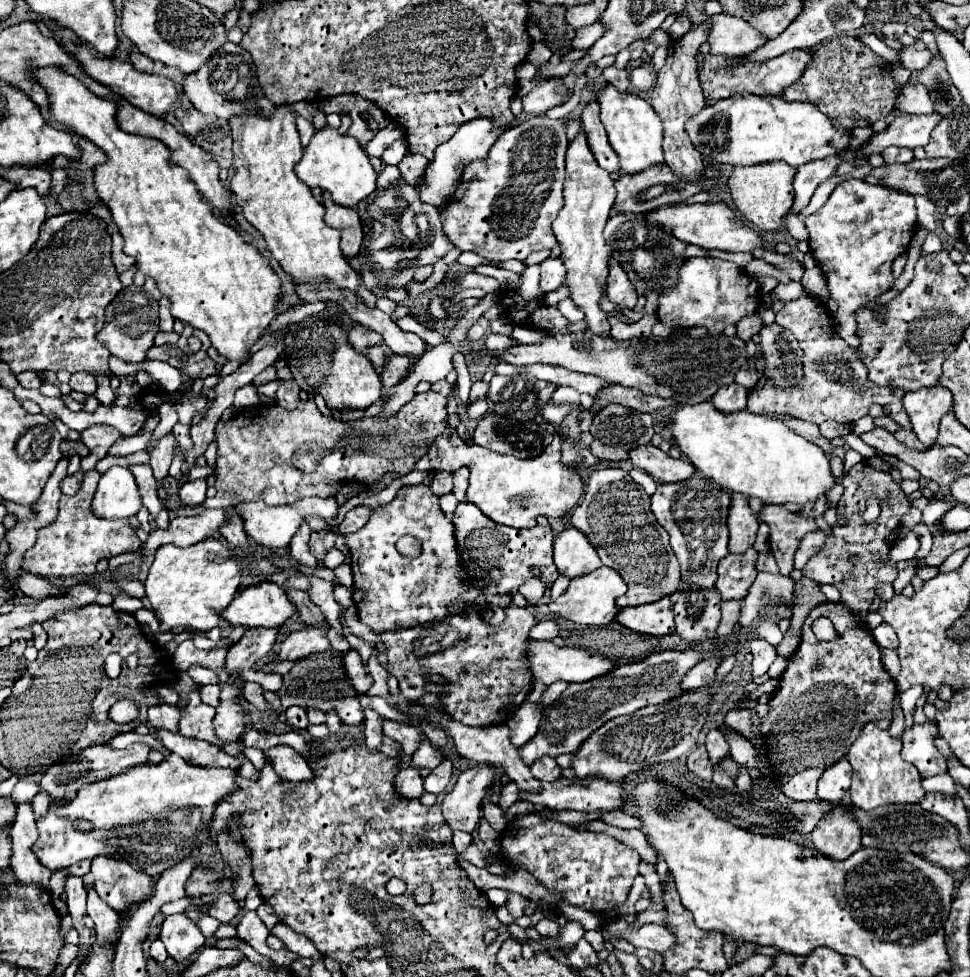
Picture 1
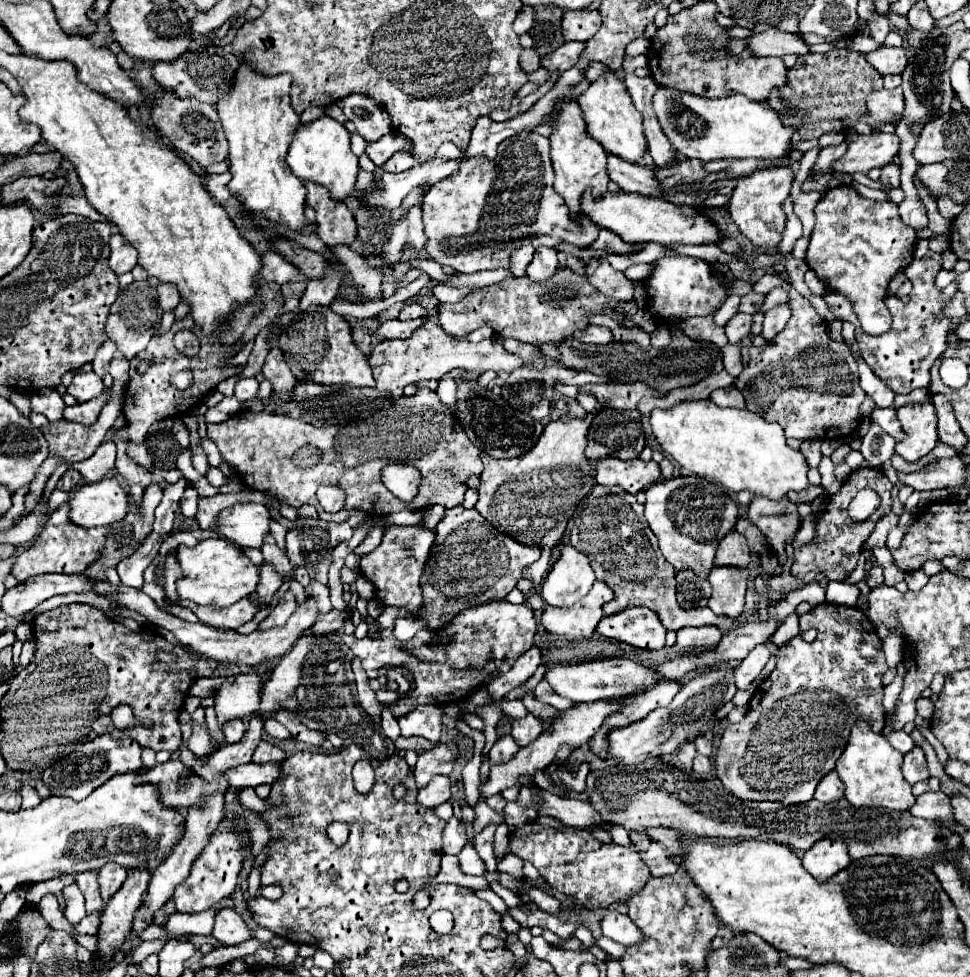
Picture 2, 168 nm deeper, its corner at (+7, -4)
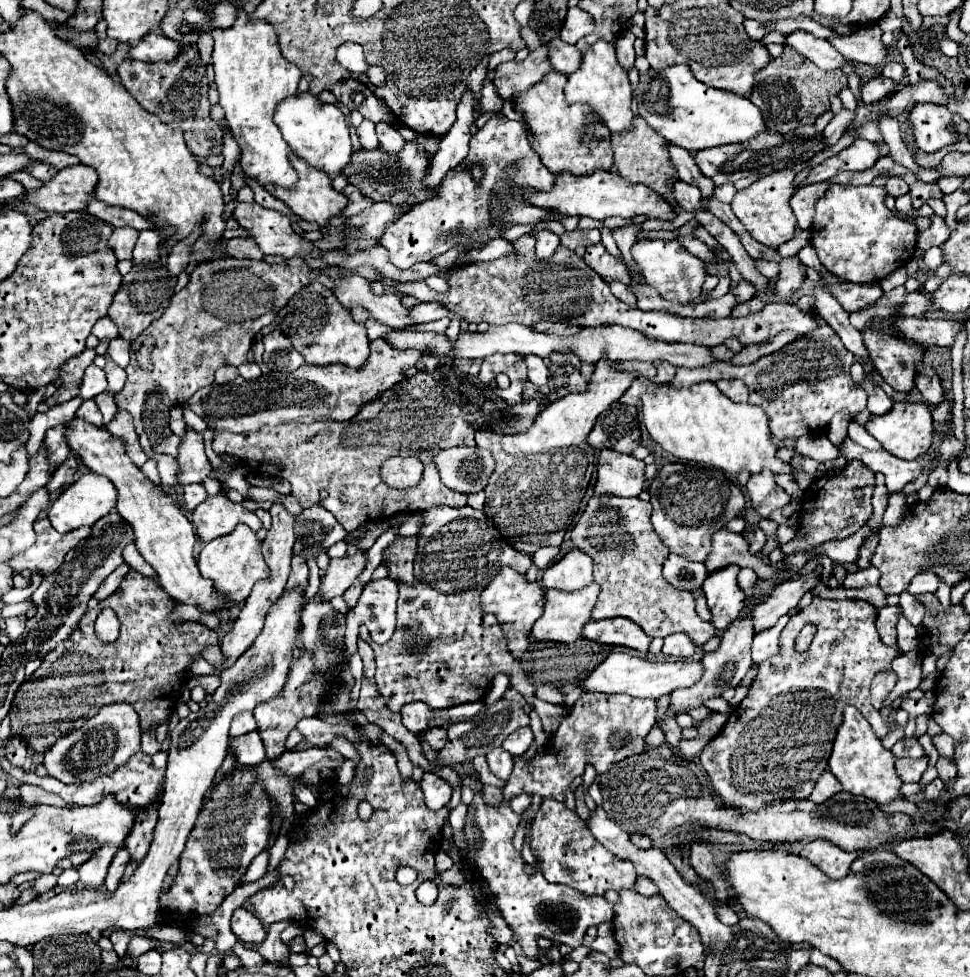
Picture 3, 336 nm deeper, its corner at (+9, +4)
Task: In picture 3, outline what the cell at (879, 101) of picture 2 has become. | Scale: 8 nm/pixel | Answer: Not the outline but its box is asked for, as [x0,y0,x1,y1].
[860,75,896,105]

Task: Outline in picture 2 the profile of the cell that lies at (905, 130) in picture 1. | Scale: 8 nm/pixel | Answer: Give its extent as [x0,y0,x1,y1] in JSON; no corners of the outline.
[834,131,900,173]

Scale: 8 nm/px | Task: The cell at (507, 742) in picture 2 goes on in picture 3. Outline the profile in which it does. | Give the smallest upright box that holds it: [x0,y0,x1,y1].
[486,747,514,781]

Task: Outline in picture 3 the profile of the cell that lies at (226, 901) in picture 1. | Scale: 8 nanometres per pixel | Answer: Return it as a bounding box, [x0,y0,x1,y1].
[232,907,266,943]

